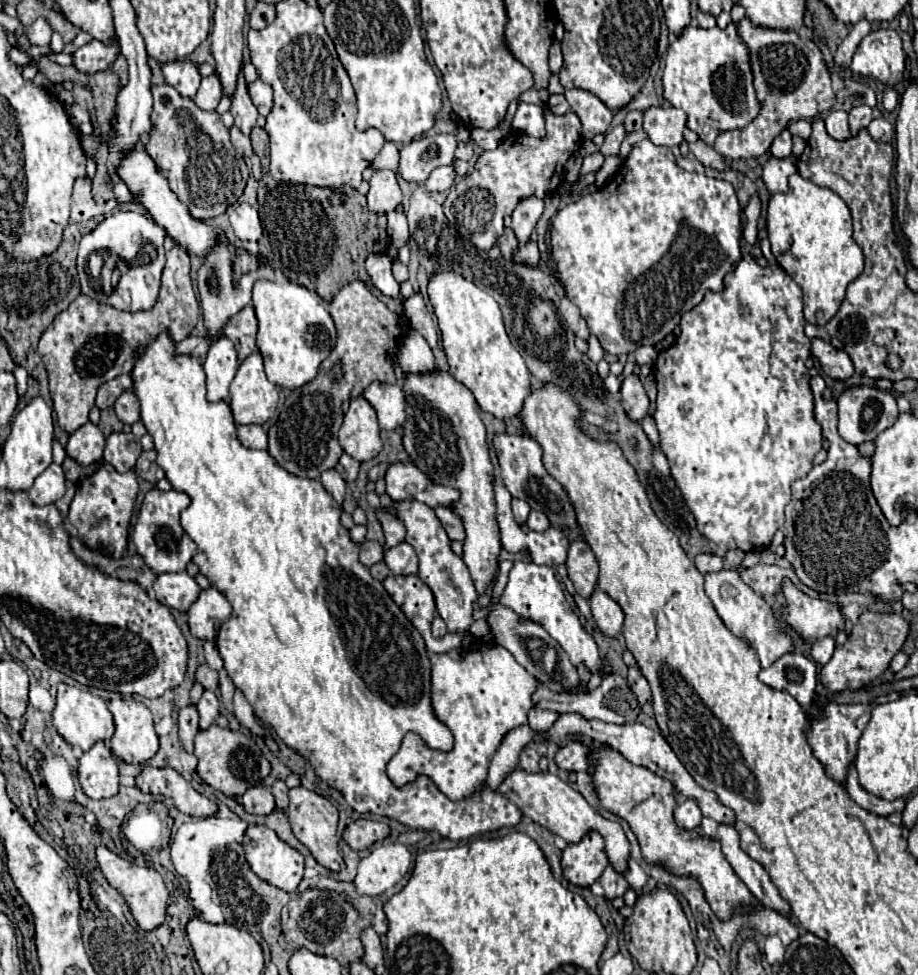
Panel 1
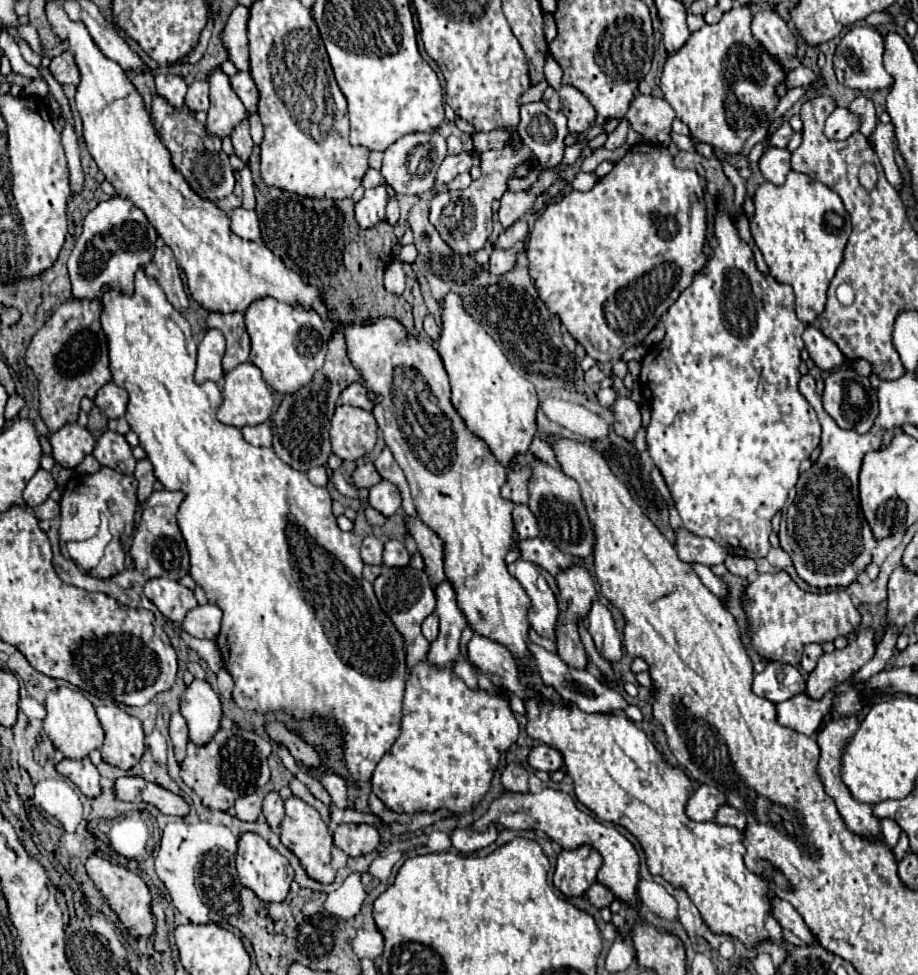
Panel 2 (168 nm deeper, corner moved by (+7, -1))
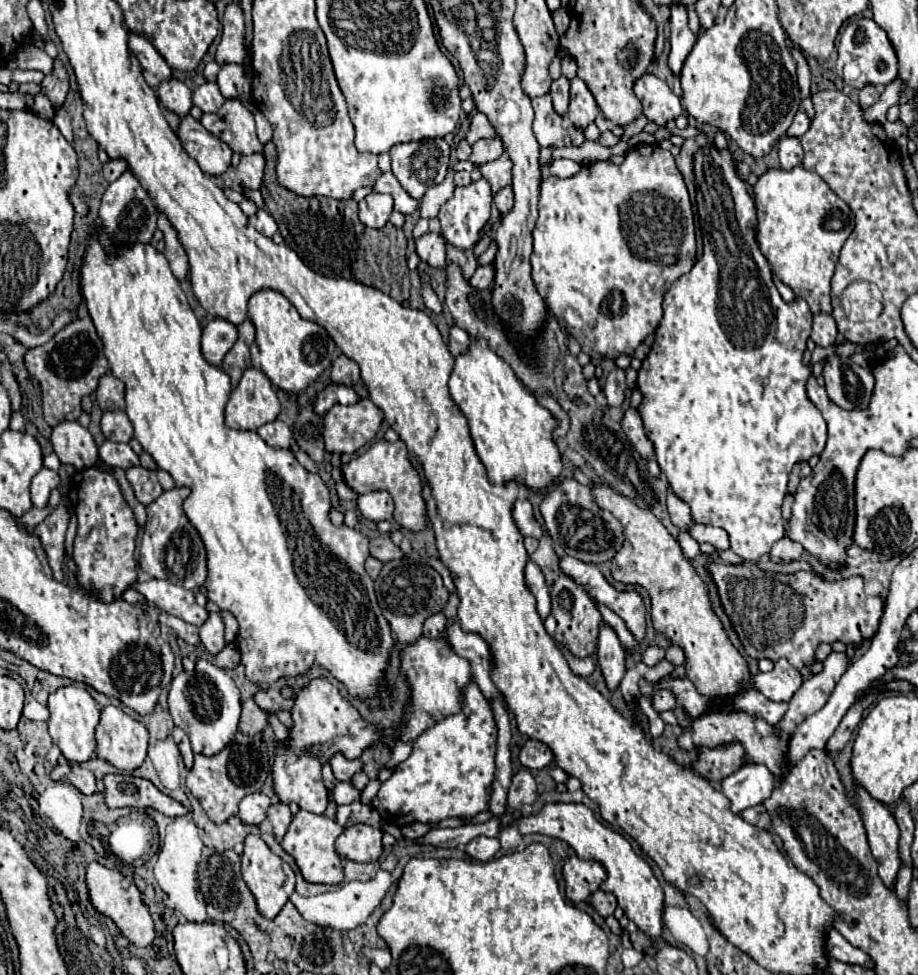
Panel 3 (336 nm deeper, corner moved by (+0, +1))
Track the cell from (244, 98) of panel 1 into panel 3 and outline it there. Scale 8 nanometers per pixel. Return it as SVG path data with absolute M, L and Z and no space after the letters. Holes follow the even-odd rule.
M252 153L240 159L240 165L236 169L238 181L248 189L260 189L264 175L264 157L260 153Z

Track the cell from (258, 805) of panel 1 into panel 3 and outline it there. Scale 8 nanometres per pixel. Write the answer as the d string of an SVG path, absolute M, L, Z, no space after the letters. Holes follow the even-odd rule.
M252 793L252 795L246 795L246 799L242 799L240 803L240 811L238 811L238 817L244 821L244 823L250 823L250 825L260 825L264 819L266 819L266 809L270 805L270 797L266 797L264 793Z

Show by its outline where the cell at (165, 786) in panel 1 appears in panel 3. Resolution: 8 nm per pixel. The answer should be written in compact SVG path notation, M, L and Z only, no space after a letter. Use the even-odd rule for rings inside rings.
M116 773L104 777L106 785L106 805L114 807L154 807L162 815L168 817L182 817L188 809L178 803L176 799L164 795L160 789L154 787L148 779L134 777L128 773Z

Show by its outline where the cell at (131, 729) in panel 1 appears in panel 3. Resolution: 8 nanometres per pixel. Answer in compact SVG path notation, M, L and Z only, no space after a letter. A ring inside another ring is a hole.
M108 705L102 709L96 727L96 755L116 769L134 771L146 759L148 731L146 727L126 715L120 707Z

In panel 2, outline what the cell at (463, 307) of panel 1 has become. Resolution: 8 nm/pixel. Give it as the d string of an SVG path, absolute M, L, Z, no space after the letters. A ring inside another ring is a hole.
M449 293L441 307L443 331L437 351L451 379L451 403L459 417L463 417L467 429L487 445L495 461L509 467L517 455L529 451L537 431L535 413L539 401L535 387L511 367L501 347L469 313L465 313L459 295Z

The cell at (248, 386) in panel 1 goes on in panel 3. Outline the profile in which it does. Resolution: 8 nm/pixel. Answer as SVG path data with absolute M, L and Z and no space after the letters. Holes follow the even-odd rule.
M248 367L226 405L226 425L256 431L280 413L280 401L270 379L256 367Z

